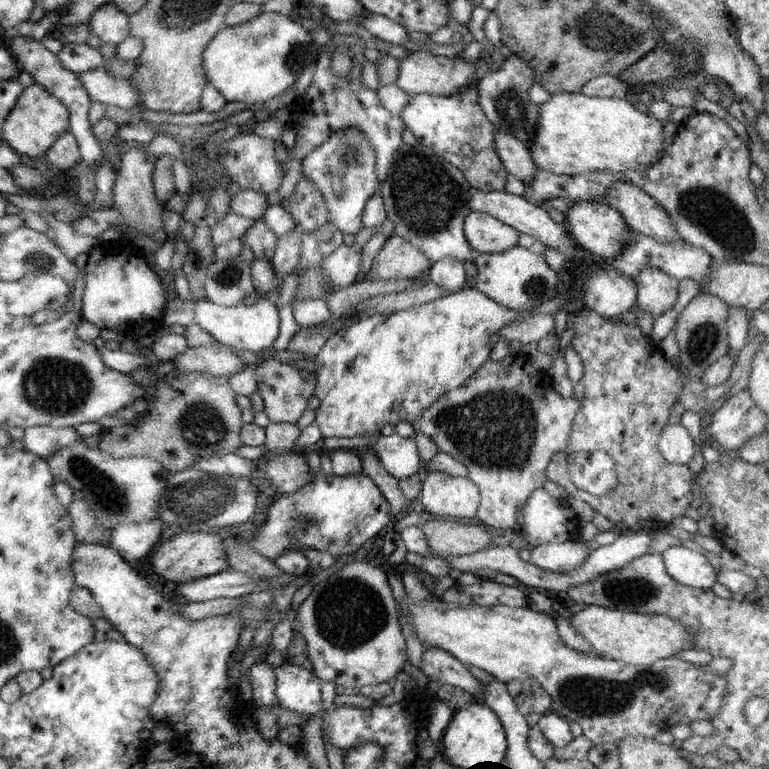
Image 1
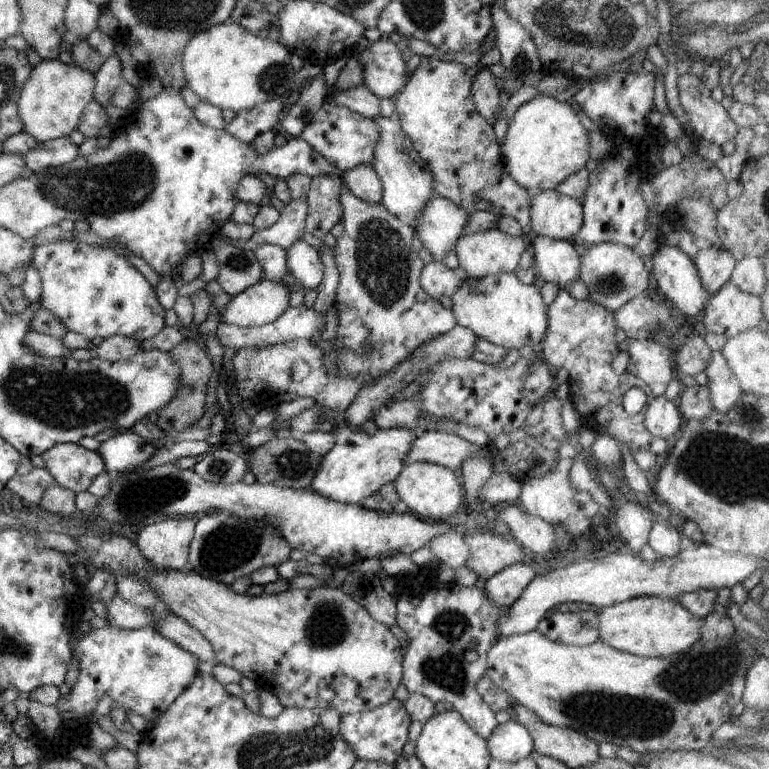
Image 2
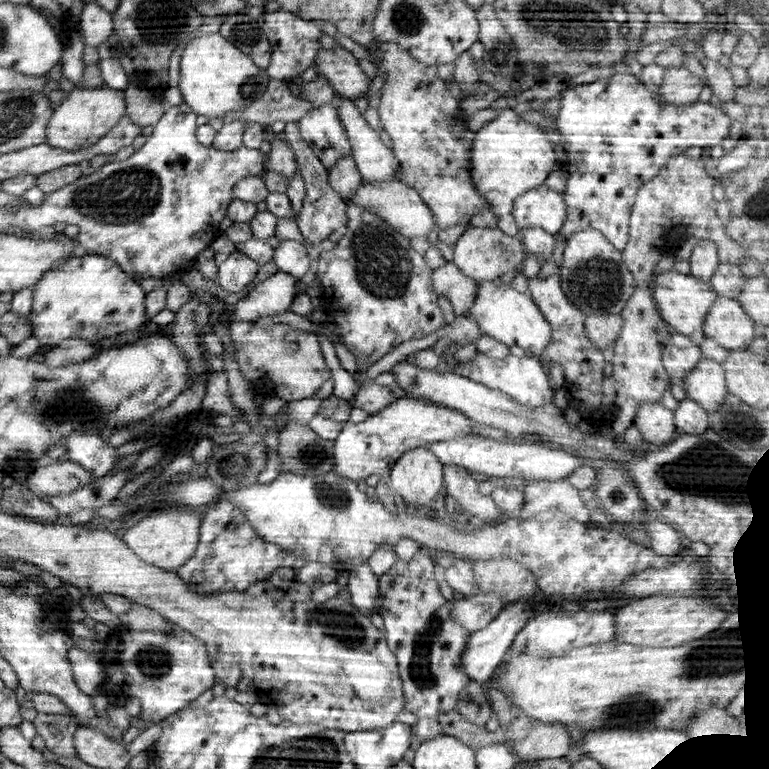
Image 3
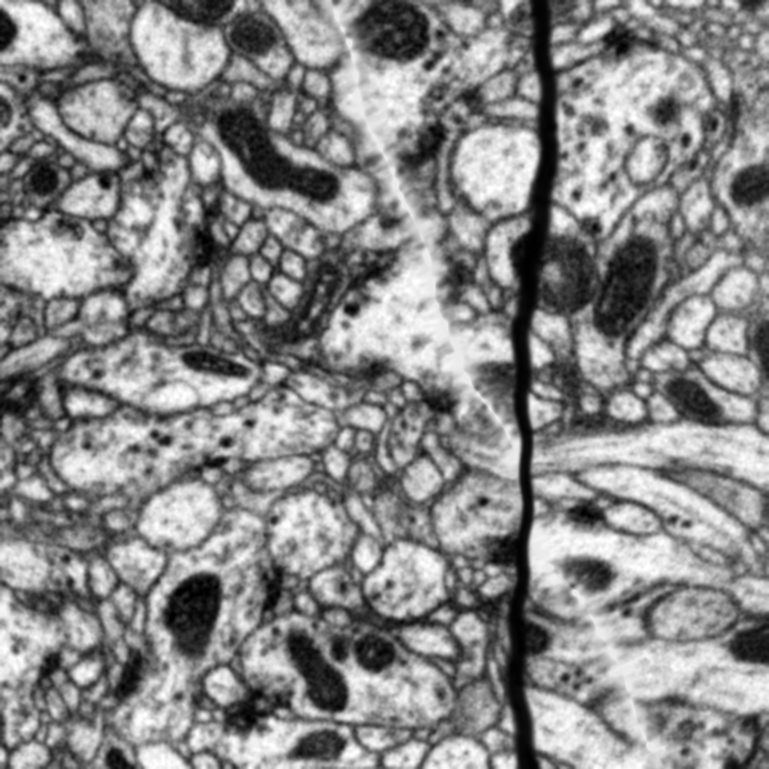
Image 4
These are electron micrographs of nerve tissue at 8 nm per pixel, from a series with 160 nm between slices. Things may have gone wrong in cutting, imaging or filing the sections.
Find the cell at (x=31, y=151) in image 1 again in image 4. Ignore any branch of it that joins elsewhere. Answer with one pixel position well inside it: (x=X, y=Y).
(x=98, y=111)

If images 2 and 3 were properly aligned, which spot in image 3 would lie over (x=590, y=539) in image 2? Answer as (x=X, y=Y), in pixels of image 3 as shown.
(x=590, y=548)

